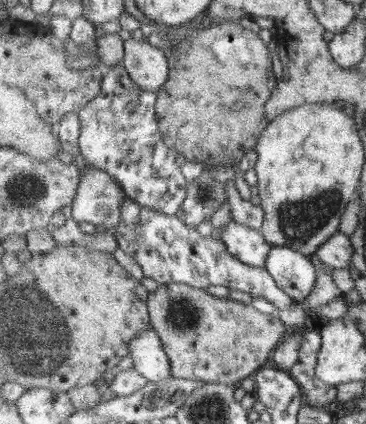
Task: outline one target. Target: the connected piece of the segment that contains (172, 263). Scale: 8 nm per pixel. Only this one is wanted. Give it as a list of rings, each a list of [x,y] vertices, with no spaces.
[[[123,200],[123,218],[117,224],[114,235],[125,254],[130,255],[142,268],[143,274],[160,284],[183,282],[196,288],[207,289],[211,285],[247,292],[251,296],[264,297],[275,308],[290,309],[298,302],[287,295],[266,267],[247,265],[237,259],[227,244],[216,237],[203,237],[195,227],[188,226],[177,214],[143,208],[137,200]]]

